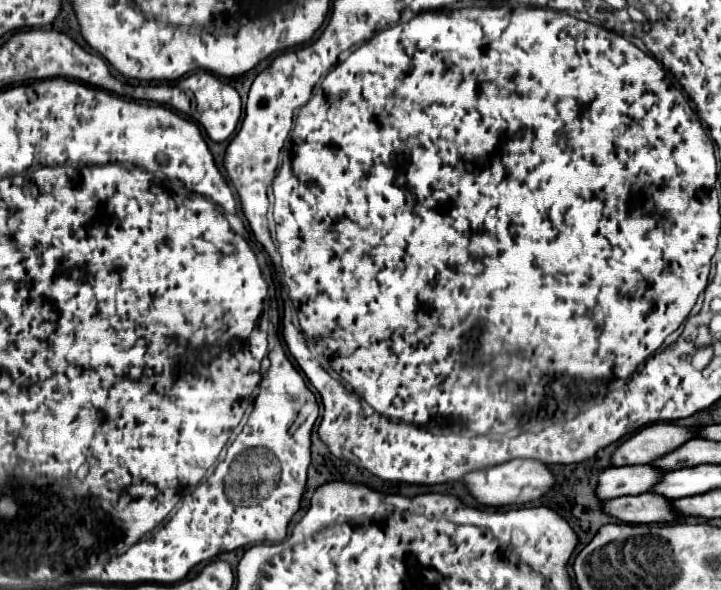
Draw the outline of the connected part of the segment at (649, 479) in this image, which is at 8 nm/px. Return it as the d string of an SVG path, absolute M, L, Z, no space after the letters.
M620 466L620 468L606 468L596 482L594 494L598 500L610 500L610 498L618 498L618 496L626 496L626 494L644 494L648 492L648 488L652 488L656 476L660 476L662 472L656 472L656 468L648 468L648 466Z

